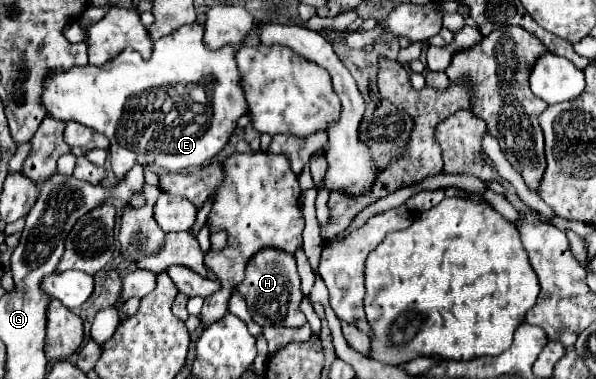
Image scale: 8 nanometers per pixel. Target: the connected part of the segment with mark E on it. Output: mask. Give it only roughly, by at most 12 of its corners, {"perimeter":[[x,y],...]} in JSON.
{"perimeter":[[187,23],[41,105],[111,141],[111,171],[203,167],[247,113],[239,49]]}

